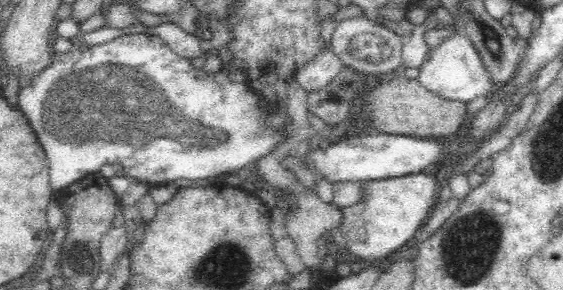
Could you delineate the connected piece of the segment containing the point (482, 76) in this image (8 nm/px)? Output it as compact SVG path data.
M463 28L458 29L458 32L440 42L438 46L428 49L425 61L419 66L417 79L432 93L464 103L474 100L477 96L489 96L497 88L490 71L484 69L482 57L478 55L476 46L469 40Z

